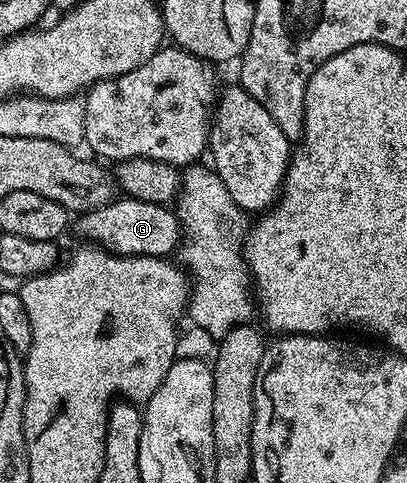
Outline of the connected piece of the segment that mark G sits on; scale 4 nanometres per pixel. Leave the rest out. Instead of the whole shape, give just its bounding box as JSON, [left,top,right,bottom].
[75,198,183,258]

